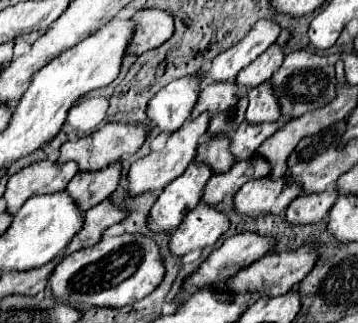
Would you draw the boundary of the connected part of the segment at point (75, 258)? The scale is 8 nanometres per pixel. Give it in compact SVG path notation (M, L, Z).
M125 233L105 237L95 247L67 255L53 271L49 285L63 303L97 305L97 307L123 307L147 297L163 281L163 259L157 243L149 235Z

